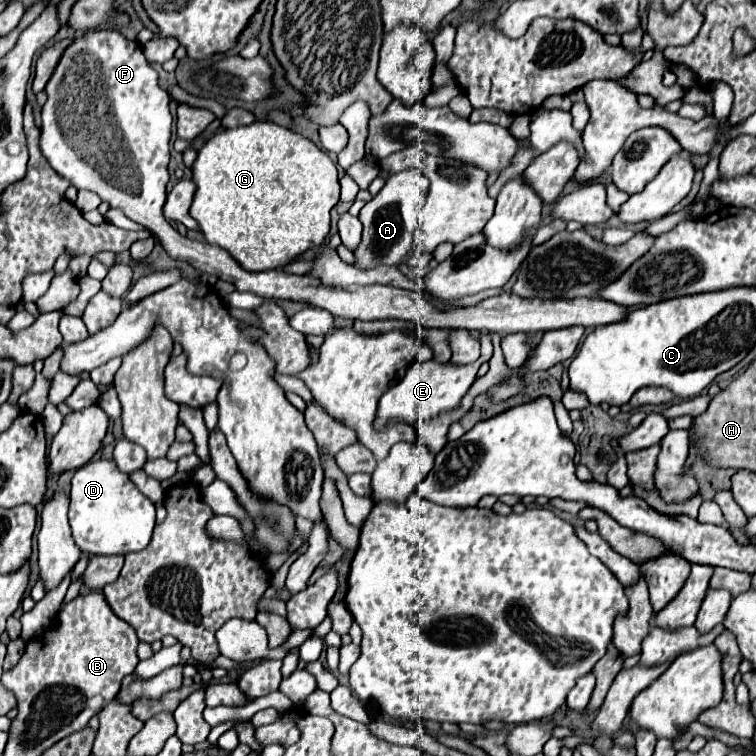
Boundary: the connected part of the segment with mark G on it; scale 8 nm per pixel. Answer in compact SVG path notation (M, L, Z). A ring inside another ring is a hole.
M255 121L249 127L227 129L199 149L193 163L197 193L191 217L199 223L205 239L229 251L247 271L269 271L287 267L301 253L321 245L331 229L331 209L339 201L337 167L309 139L271 121Z

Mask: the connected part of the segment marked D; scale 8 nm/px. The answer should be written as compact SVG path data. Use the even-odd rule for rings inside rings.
M97 459L75 471L71 481L69 525L75 543L89 555L125 555L141 551L151 541L155 527L155 505L141 497L139 489L121 473L115 461Z

